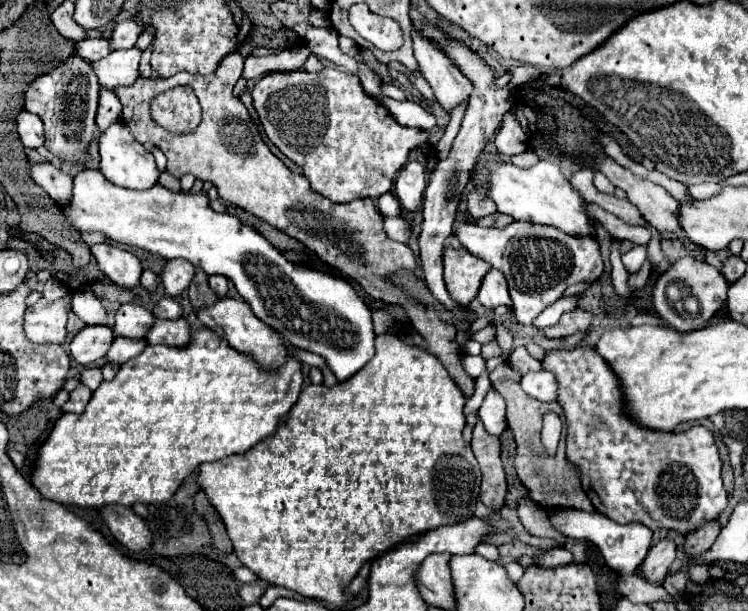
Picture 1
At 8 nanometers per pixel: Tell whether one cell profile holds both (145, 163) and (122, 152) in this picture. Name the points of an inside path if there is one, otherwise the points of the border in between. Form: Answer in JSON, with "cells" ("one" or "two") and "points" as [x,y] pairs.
{"cells":"one","points":[[139,169]]}

